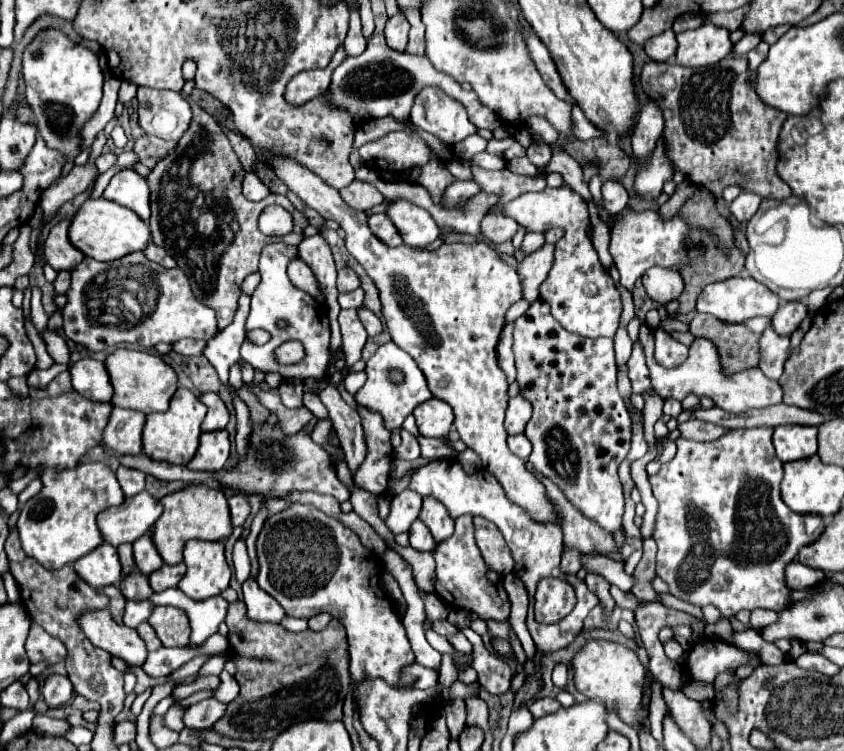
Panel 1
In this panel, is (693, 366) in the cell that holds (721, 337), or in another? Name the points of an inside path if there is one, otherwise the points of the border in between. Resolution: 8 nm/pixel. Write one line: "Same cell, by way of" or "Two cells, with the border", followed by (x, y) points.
Two cells, with the border (696, 338), (703, 337), (704, 339), (709, 339), (716, 346), (722, 373), (732, 376), (743, 370), (759, 368)

